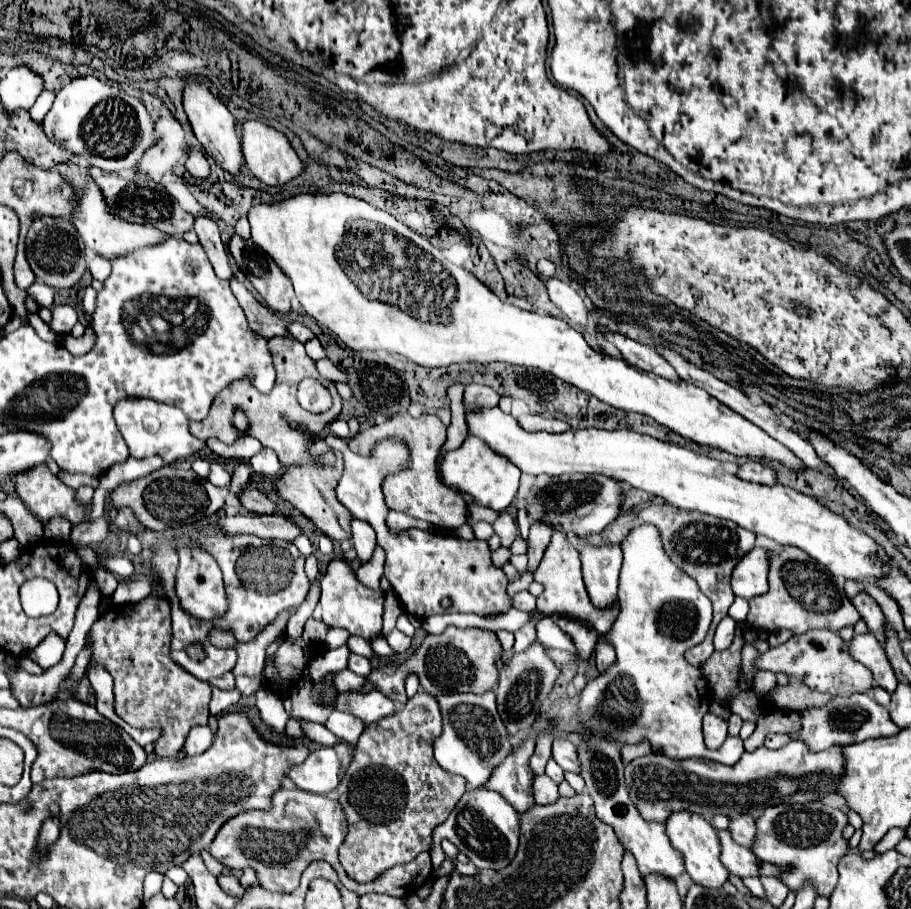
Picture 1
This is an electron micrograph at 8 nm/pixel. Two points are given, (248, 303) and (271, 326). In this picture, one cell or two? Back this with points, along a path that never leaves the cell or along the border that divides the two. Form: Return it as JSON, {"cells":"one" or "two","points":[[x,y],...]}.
{"cells":"one","points":[[261,316]]}

